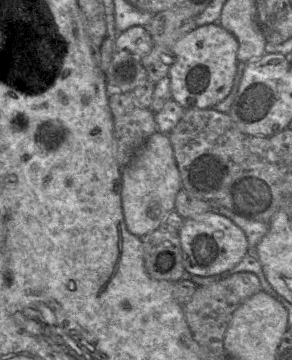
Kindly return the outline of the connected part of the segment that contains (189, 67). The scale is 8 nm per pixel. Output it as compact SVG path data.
M218 22L199 26L178 39L170 48L173 62L168 77L172 99L184 109L213 108L230 93L236 71L238 41Z

